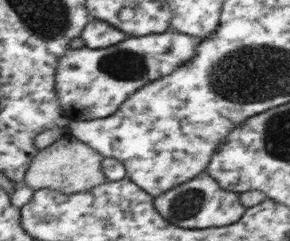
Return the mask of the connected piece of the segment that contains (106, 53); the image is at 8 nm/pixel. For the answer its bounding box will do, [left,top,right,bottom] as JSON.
[55,29,202,121]

